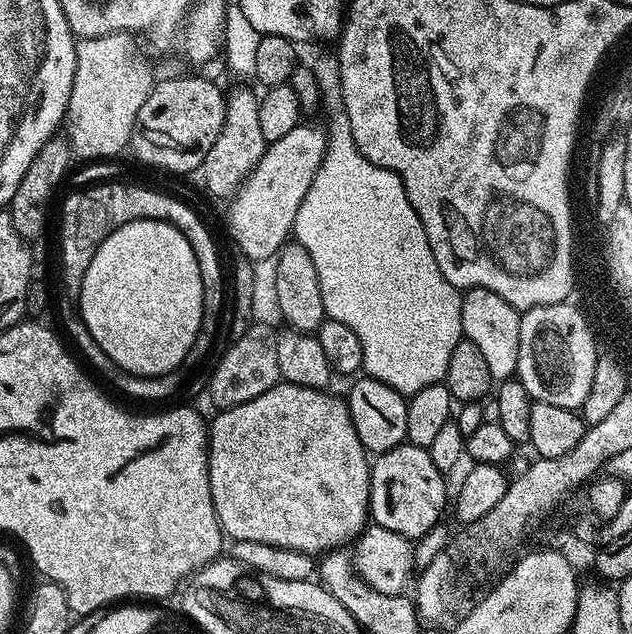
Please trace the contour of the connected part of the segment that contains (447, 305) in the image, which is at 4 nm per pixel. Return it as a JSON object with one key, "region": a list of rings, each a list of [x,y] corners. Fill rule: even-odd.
{"region":[[[348,142],[348,145],[340,144],[335,148],[336,145],[325,155],[324,162],[320,166],[320,172],[316,175],[314,185],[316,204],[305,202],[298,210],[294,236],[298,243],[308,251],[314,266],[318,270],[327,319],[337,320],[346,326],[350,326],[350,330],[354,330],[356,336],[362,342],[364,347],[363,371],[369,376],[374,376],[376,379],[386,382],[391,388],[398,389],[399,392],[414,394],[426,386],[441,383],[445,379],[444,375],[447,372],[449,375],[450,365],[453,363],[456,347],[462,339],[464,330],[462,296],[457,288],[442,274],[442,270],[432,253],[432,246],[428,241],[424,223],[420,220],[420,214],[417,212],[416,207],[413,206],[412,200],[408,196],[408,189],[405,188],[399,174],[393,172],[390,168],[383,168],[374,162],[370,162],[360,153],[355,143]]]}

